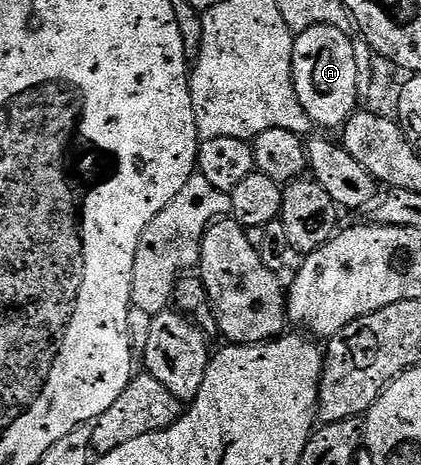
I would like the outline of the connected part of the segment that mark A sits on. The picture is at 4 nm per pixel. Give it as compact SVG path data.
M315 25L295 36L293 46L293 82L305 114L313 121L316 129L342 129L357 111L355 103L361 100L358 92L356 41L350 35L331 25Z

